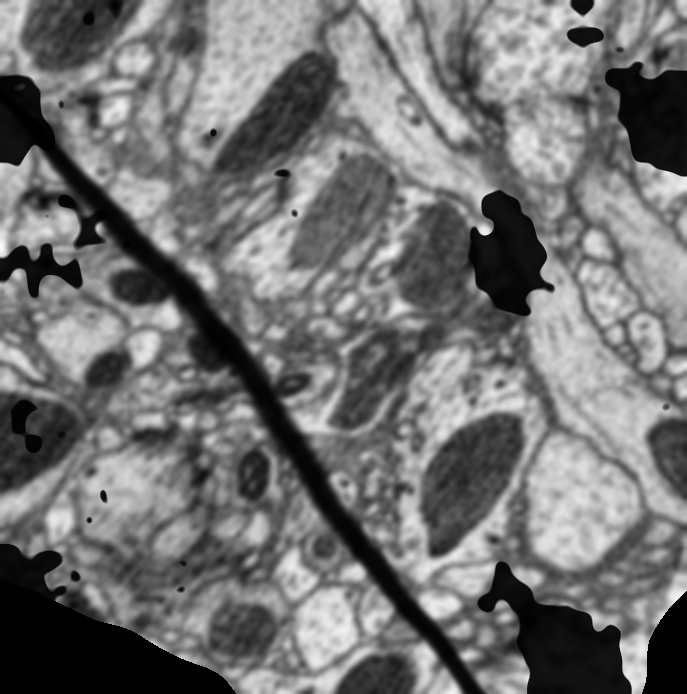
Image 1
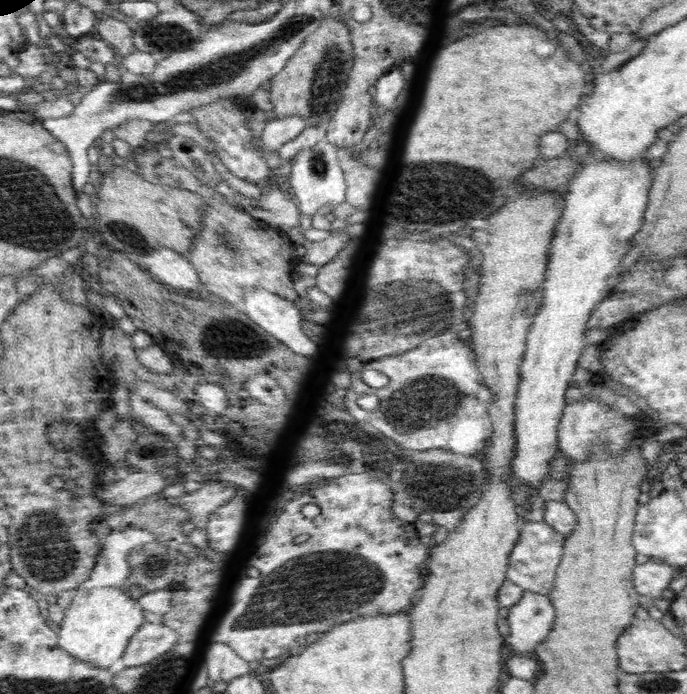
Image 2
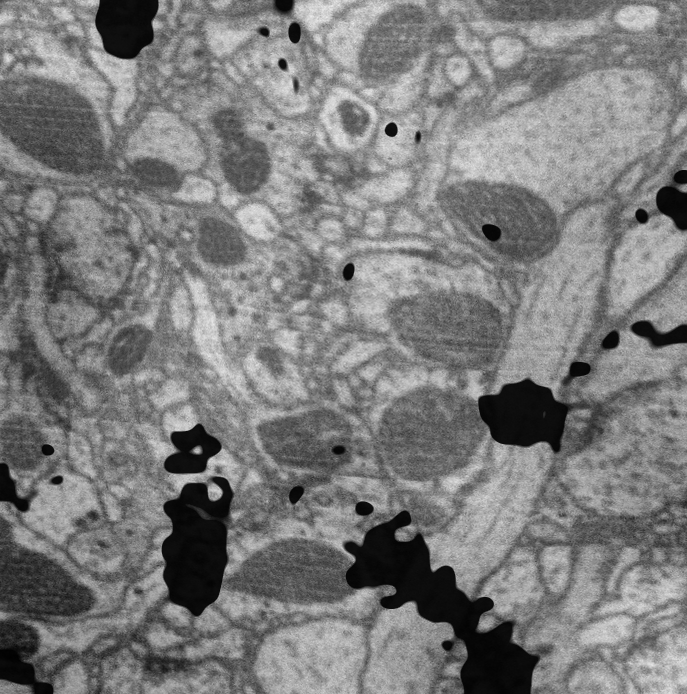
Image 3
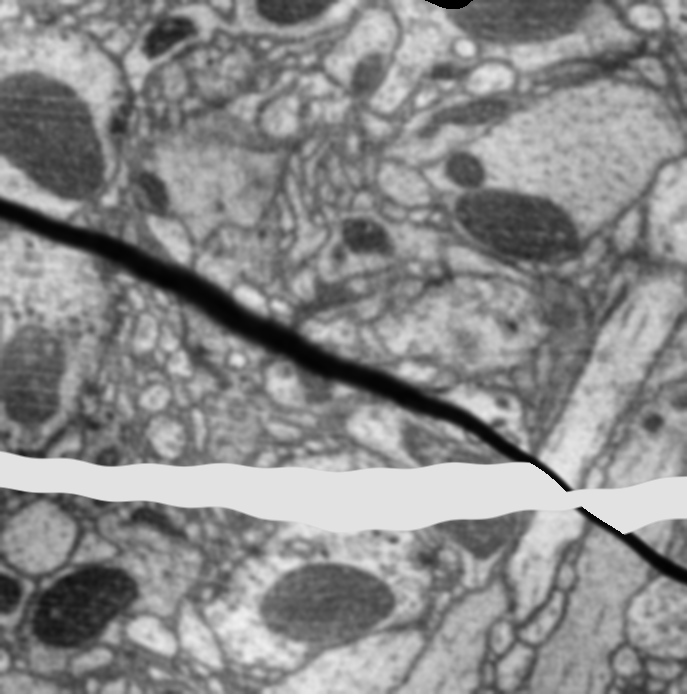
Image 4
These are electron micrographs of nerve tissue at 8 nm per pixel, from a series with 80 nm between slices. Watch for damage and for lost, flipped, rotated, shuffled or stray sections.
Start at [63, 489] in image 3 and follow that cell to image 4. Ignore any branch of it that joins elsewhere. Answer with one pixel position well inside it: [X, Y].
[37, 539]

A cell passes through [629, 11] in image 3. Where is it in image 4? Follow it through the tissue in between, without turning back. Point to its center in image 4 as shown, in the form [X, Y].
[645, 17]

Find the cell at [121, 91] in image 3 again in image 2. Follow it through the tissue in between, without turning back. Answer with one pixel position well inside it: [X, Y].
[231, 60]

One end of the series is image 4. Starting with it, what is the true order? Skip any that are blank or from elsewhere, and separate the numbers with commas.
4, 2, 1, 3

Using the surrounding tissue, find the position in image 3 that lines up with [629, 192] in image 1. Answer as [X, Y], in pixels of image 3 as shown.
[615, 563]

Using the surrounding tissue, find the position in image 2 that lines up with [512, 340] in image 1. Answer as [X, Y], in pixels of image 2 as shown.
[427, 521]

